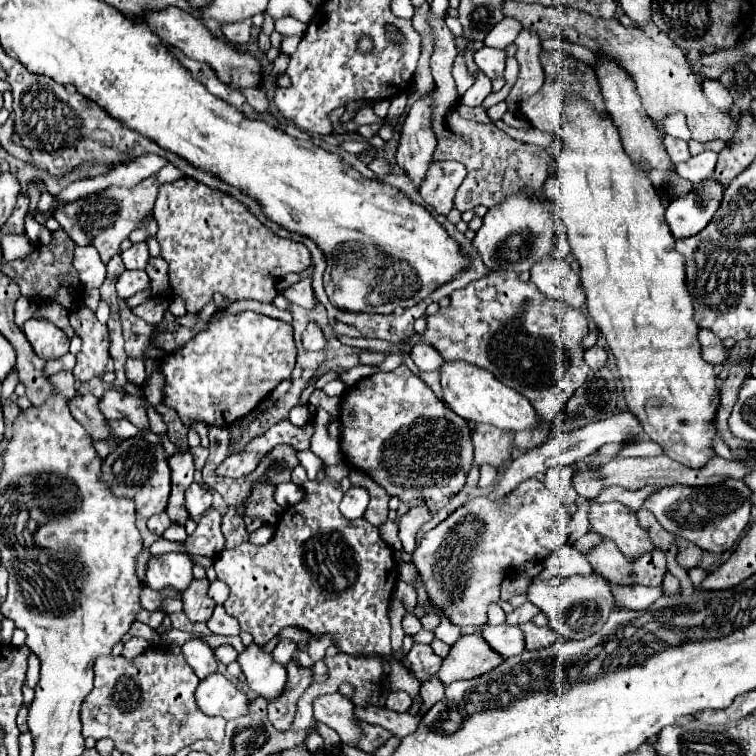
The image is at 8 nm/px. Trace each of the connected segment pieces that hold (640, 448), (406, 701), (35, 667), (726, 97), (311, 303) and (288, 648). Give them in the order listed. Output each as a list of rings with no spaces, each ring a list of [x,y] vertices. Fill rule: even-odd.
[[[643,439],[637,443],[623,445],[623,449],[615,457],[643,457],[643,455],[661,455],[661,453],[663,453],[663,449],[657,443]]]
[[[391,691],[389,697],[387,697],[385,709],[397,711],[397,713],[405,713],[411,707],[411,703],[413,703],[413,699],[409,697],[409,693],[405,693],[405,691]]]
[[[35,653],[29,655],[27,665],[25,684],[34,689],[39,681],[39,661],[37,661],[37,655]]]
[[[705,81],[703,83],[703,93],[717,107],[731,107],[733,105],[731,93],[729,93],[729,89],[721,81]]]
[[[305,277],[301,281],[297,281],[295,285],[291,285],[287,291],[283,291],[283,297],[291,303],[297,303],[305,309],[311,309],[317,305],[317,299],[313,295],[313,289],[311,289],[311,279]]]
[[[281,639],[277,643],[277,647],[273,649],[273,659],[277,659],[281,665],[287,665],[291,661],[291,657],[295,655],[295,649],[297,649],[297,643],[295,641]]]

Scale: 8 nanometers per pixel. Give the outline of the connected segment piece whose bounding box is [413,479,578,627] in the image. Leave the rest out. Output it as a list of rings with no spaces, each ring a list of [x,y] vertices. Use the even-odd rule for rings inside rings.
[[[527,479],[523,481],[513,493],[509,493],[507,501],[501,505],[501,509],[491,503],[485,495],[471,499],[467,505],[457,509],[453,515],[449,515],[443,523],[439,523],[435,529],[427,531],[421,539],[419,547],[413,553],[413,563],[417,563],[417,571],[425,583],[427,595],[435,605],[441,605],[453,625],[467,627],[467,625],[485,625],[487,623],[487,605],[499,603],[499,585],[501,581],[519,569],[527,561],[545,561],[559,545],[567,543],[565,527],[567,527],[570,515],[563,511],[563,507],[575,504],[565,503],[567,497],[577,499],[578,494],[573,487],[571,495],[561,495],[547,487],[547,483],[539,479]]]

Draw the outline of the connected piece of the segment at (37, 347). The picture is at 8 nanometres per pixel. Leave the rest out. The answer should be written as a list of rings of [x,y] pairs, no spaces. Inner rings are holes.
[[[29,319],[23,325],[23,333],[27,341],[31,343],[33,351],[41,359],[55,359],[69,351],[69,339],[61,329],[57,329],[53,323],[43,319]]]

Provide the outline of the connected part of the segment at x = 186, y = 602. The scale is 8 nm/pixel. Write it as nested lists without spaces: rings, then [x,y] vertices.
[[[195,579],[185,591],[183,591],[183,613],[189,621],[205,623],[215,609],[215,601],[207,597],[209,581],[207,579]]]

